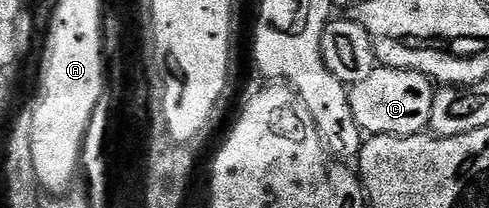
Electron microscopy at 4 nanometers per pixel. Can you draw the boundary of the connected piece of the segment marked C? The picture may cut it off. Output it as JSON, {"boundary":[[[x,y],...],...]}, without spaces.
{"boundary":[[[376,67],[368,79],[349,86],[348,92],[352,115],[363,134],[411,137],[423,132],[430,124],[436,85],[423,73],[411,69]]]}

